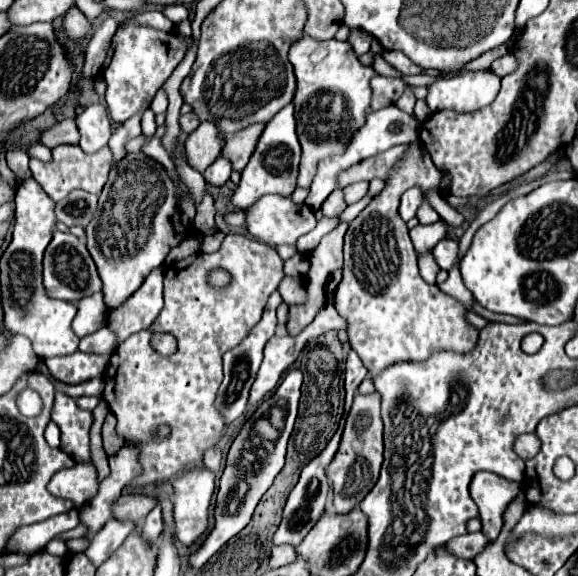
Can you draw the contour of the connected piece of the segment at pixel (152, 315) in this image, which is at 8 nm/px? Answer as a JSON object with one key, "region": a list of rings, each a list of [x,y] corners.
{"region":[[[155,268],[141,288],[107,318],[107,325],[117,332],[119,342],[127,336],[149,328],[163,308],[163,268]]]}

